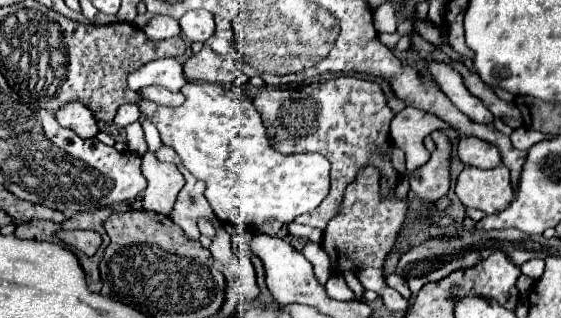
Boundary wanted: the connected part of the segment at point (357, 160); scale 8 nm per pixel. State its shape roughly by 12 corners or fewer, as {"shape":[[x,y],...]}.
{"shape":[[376,81],[260,91],[282,155],[320,153],[332,189],[296,223],[324,231],[366,165],[390,197],[390,121]]}

